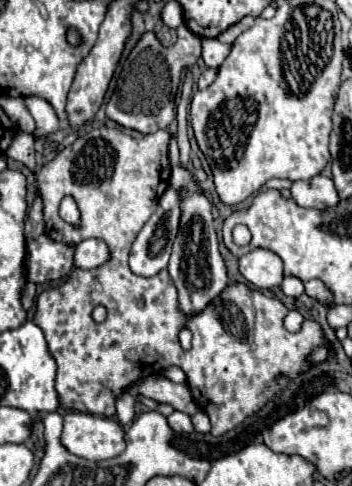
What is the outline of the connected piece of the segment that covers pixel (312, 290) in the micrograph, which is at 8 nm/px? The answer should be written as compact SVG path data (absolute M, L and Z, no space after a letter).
M319 279L307 281L307 283L305 283L305 293L307 293L311 299L315 299L315 301L319 301L319 303L323 303L323 305L331 305L331 293L329 293L329 289L327 289Z

